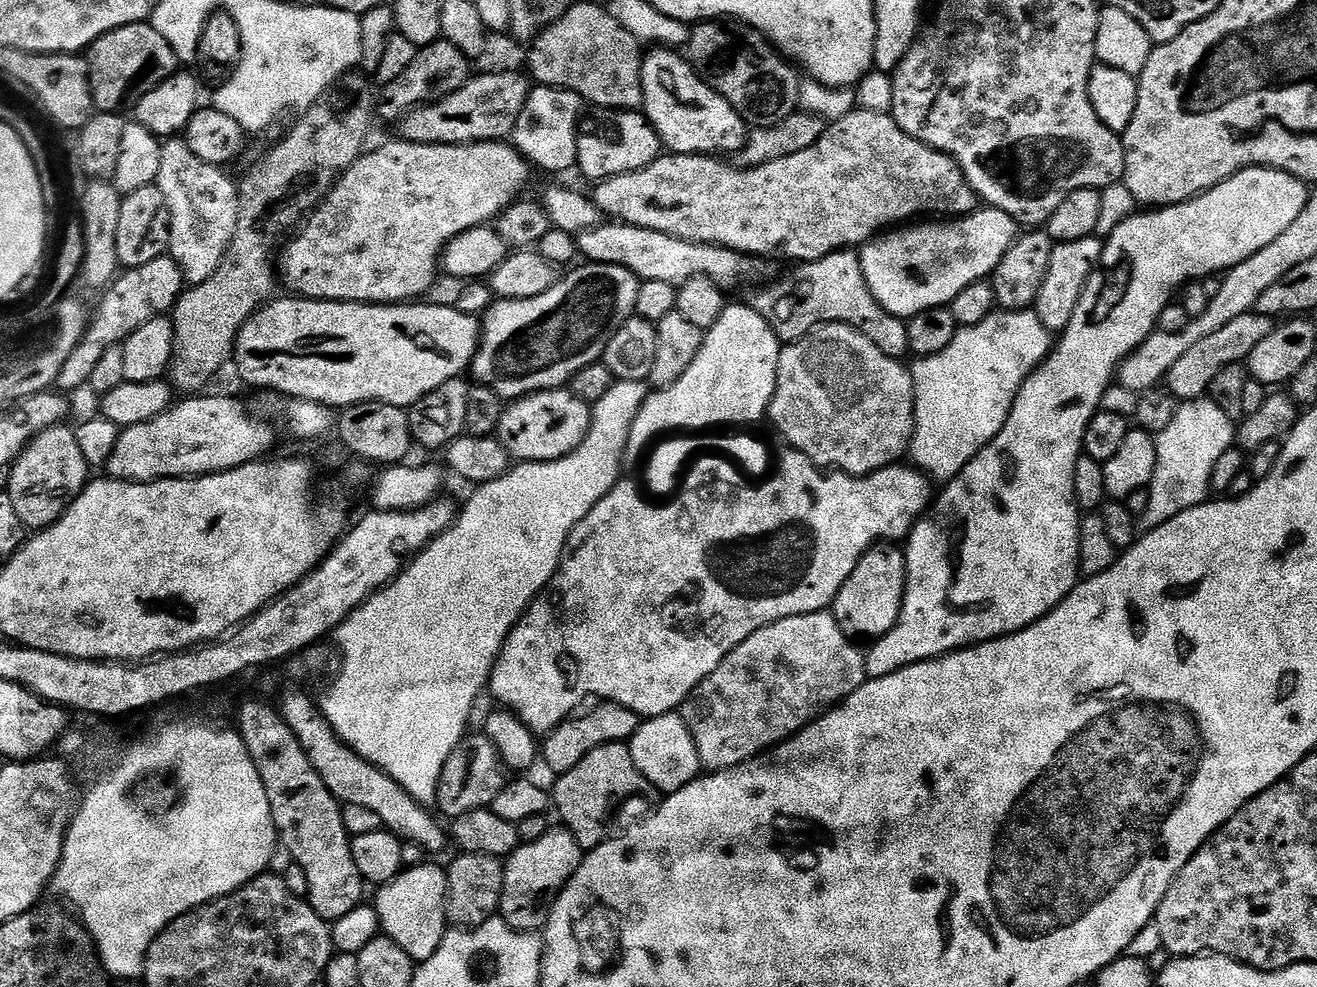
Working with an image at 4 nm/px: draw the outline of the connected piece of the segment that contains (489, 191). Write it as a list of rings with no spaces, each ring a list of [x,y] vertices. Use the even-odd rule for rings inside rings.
[[[392,138],[389,144],[381,148],[365,151],[364,155],[357,158],[354,166],[346,170],[340,180],[325,196],[316,211],[311,213],[303,221],[300,233],[293,235],[279,249],[278,252],[278,276],[288,287],[289,293],[310,300],[337,300],[347,304],[402,304],[405,302],[416,302],[424,296],[436,284],[436,275],[442,272],[442,257],[446,247],[458,234],[462,234],[471,228],[483,228],[491,225],[500,213],[506,211],[511,204],[521,199],[524,187],[528,179],[534,173],[533,165],[525,160],[524,155],[511,143],[503,140],[483,140],[473,144],[415,144],[409,140]]]

